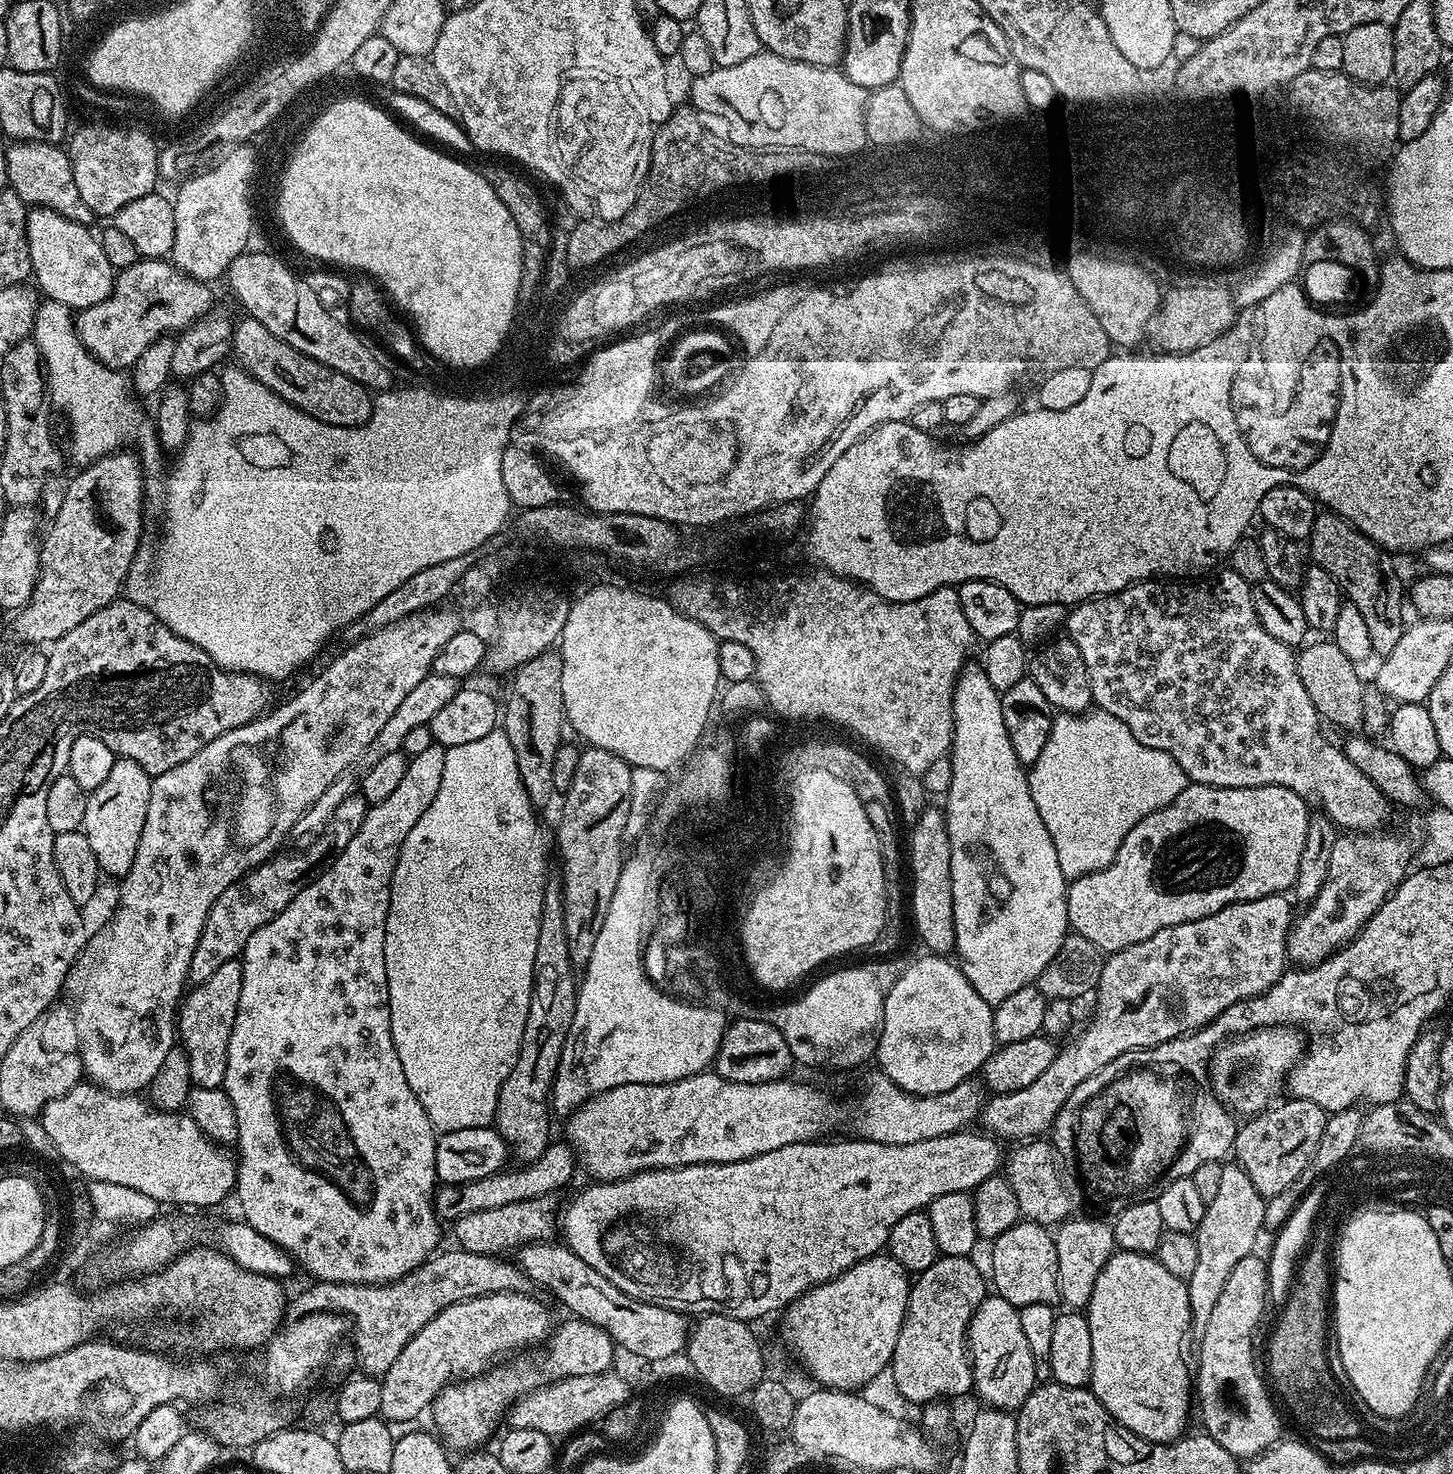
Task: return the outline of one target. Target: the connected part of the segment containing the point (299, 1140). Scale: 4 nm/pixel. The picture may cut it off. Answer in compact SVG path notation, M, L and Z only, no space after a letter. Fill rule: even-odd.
M434 742L430 750L422 750L422 754L411 757L406 766L406 778L402 778L402 783L385 801L369 807L358 834L354 834L354 838L350 838L350 842L346 842L346 846L335 853L334 859L319 875L309 879L301 887L290 906L282 910L282 914L278 914L273 920L266 922L266 926L250 934L242 953L242 994L238 998L238 1014L234 1018L230 1034L226 1078L222 1085L230 1102L234 1102L234 1115L238 1118L238 1138L235 1147L240 1148L240 1152L238 1151L236 1161L234 1196L235 1199L240 1199L240 1208L244 1211L243 1223L258 1230L262 1238L270 1238L270 1242L282 1246L282 1250L291 1254L293 1261L299 1267L301 1264L316 1282L391 1284L393 1280L401 1280L403 1276L413 1272L441 1247L442 1222L436 1217L434 1203L434 1193L438 1187L434 1162L438 1133L433 1128L426 1110L422 1110L422 1102L418 1102L414 1090L410 1090L410 1082L406 1082L406 1073L402 1070L398 1050L394 1050L394 1038L390 1034L390 1002L384 951L386 914L390 910L390 882L394 878L402 842L406 842L406 834L414 830L418 818L422 818L430 802L434 802L438 786L442 786L442 770L446 770L444 753L445 749Z

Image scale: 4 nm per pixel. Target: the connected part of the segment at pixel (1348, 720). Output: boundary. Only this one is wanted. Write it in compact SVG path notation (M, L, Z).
M1334 642L1328 644L1312 644L1299 649L1296 665L1298 678L1302 678L1302 686L1306 686L1306 694L1310 694L1310 702L1314 702L1316 713L1321 721L1337 724L1345 728L1345 733L1352 734L1361 727L1363 718L1363 691L1360 676L1355 672L1354 661L1346 658L1342 650Z

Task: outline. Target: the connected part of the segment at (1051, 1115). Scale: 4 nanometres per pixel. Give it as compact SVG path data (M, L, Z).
M1275 892L1262 898L1231 904L1218 910L1218 914L1210 914L1194 922L1182 922L1178 926L1166 926L1166 930L1158 930L1158 934L1146 938L1146 942L1138 942L1111 953L1104 961L1094 993L1096 1013L1085 1026L1084 1033L1077 1040L1070 1041L1065 1048L1061 1047L1054 1062L1050 1062L1050 1066L1046 1066L1046 1070L1042 1070L1042 1074L1038 1074L1030 1086L993 1095L980 1110L979 1127L985 1133L1005 1141L1024 1142L1029 1138L1043 1137L1051 1129L1066 1098L1070 1098L1070 1094L1074 1094L1074 1090L1078 1090L1078 1086L1082 1086L1090 1074L1102 1070L1102 1066L1114 1062L1114 1058L1123 1052L1153 1048L1162 1042L1196 1032L1218 1018L1222 1010L1234 1006L1234 1002L1242 1002L1270 990L1270 986L1274 986L1282 974L1282 946L1288 943L1288 930L1294 919L1293 901L1288 901L1288 898L1287 895Z

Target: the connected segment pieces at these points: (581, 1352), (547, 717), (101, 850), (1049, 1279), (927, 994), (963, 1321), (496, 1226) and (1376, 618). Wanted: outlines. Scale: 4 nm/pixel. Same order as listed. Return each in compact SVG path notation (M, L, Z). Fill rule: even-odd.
M568 1318L559 1328L560 1325L549 1335L546 1341L548 1348L541 1354L537 1364L532 1360L512 1358L497 1363L479 1376L461 1378L450 1383L438 1393L432 1402L430 1417L436 1423L435 1431L439 1439L449 1449L476 1450L487 1445L484 1443L491 1438L496 1423L499 1420L501 1423L502 1414L507 1413L517 1398L532 1391L537 1385L560 1380L564 1376L602 1374L613 1367L612 1359L618 1353L618 1348L606 1330L575 1318Z
M549 650L538 657L530 658L522 667L511 673L510 679L512 679L512 689L508 692L508 701L503 701L502 704L502 731L514 746L520 780L524 784L533 808L541 813L559 813L562 807L562 796L554 786L554 758L560 749L562 743L560 735L563 734L564 728L566 732L566 717L562 702L562 658L559 651Z
M117 758L106 782L87 793L86 818L83 832L86 842L90 842L90 850L94 850L94 858L98 858L98 866L105 877L127 876L134 856L138 854L138 842L142 838L142 826L146 826L146 810L150 810L150 790L152 777L138 762L125 758Z
M1021 1219L1006 1234L997 1236L991 1241L992 1248L992 1276L990 1272L990 1284L994 1287L995 1295L1006 1298L1015 1308L1030 1306L1034 1302L1055 1305L1060 1300L1058 1290L1058 1254L1056 1253L1056 1241L1053 1233L1043 1224L1036 1224L1032 1220Z
M924 954L921 960L913 959L909 963L908 969L901 974L893 988L889 991L885 1000L885 1010L883 1016L883 1024L880 1027L879 1040L875 1050L874 1060L880 1064L879 1071L890 1078L890 1082L897 1084L903 1092L909 1092L911 1096L933 1096L934 1094L942 1094L946 1090L950 1090L954 1086L965 1083L975 1071L976 1073L983 1067L984 1063L996 1051L998 1045L996 1035L994 1034L994 1018L992 1017L994 1008L982 998L982 994L978 994L978 990L974 990L974 986L970 986L970 982L965 978L964 972L955 963L951 964L951 959L935 954Z
M941 1255L911 1281L906 1314L898 1330L898 1342L894 1342L890 1365L898 1390L909 1405L927 1406L948 1398L944 1396L960 1396L963 1392L973 1391L972 1362L968 1354L968 1323L986 1295L985 1273L984 1276L980 1273L980 1268L974 1261L975 1259L966 1256Z
M551 1194L494 1206L494 1210L474 1210L474 1214L466 1214L451 1225L456 1235L455 1243L474 1254L499 1256L508 1253L510 1248L519 1250L525 1244L551 1241L555 1237L552 1235L558 1232L558 1204L556 1208L555 1199L557 1197Z
M1327 510L1317 513L1306 547L1312 551L1311 563L1326 570L1326 574L1336 580L1347 603L1358 606L1358 614L1362 614L1366 631L1370 634L1373 653L1380 658L1388 656L1406 627L1406 588L1400 585L1400 576L1392 561L1395 559L1348 520Z

